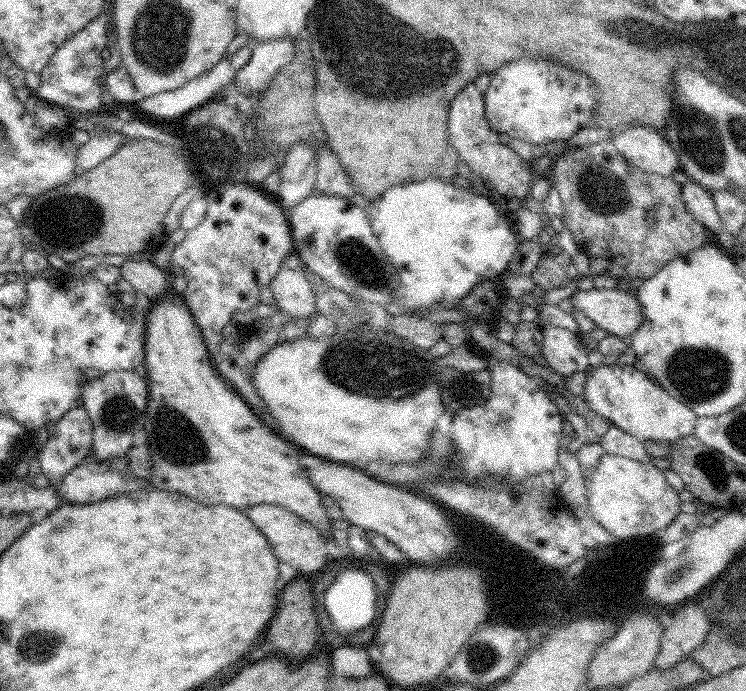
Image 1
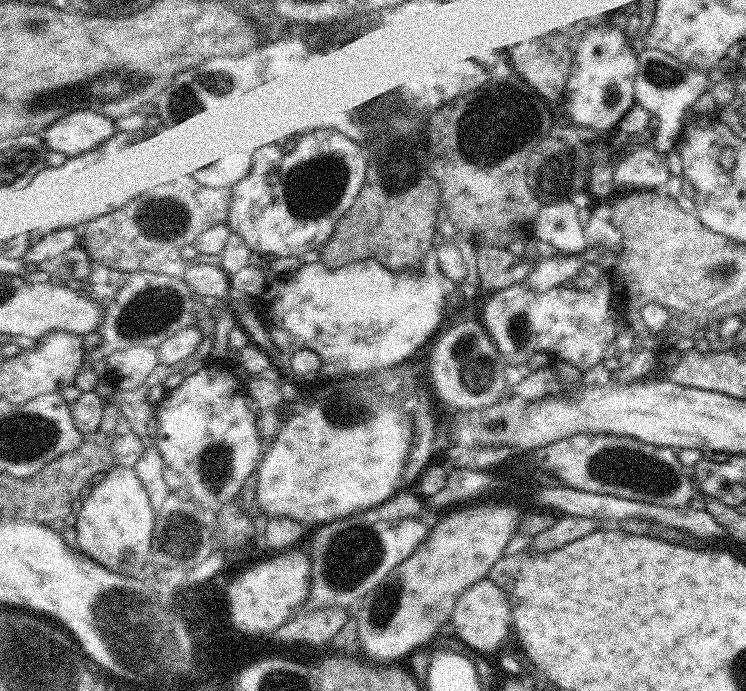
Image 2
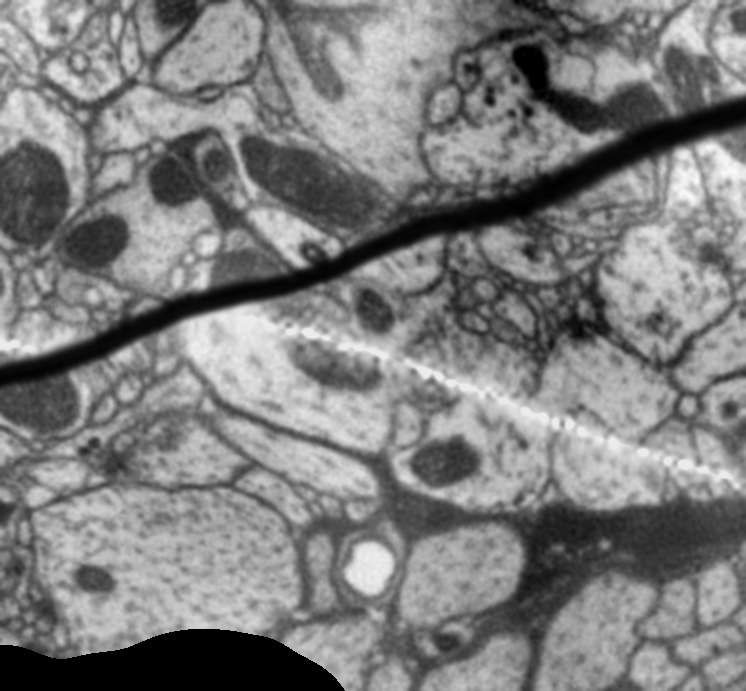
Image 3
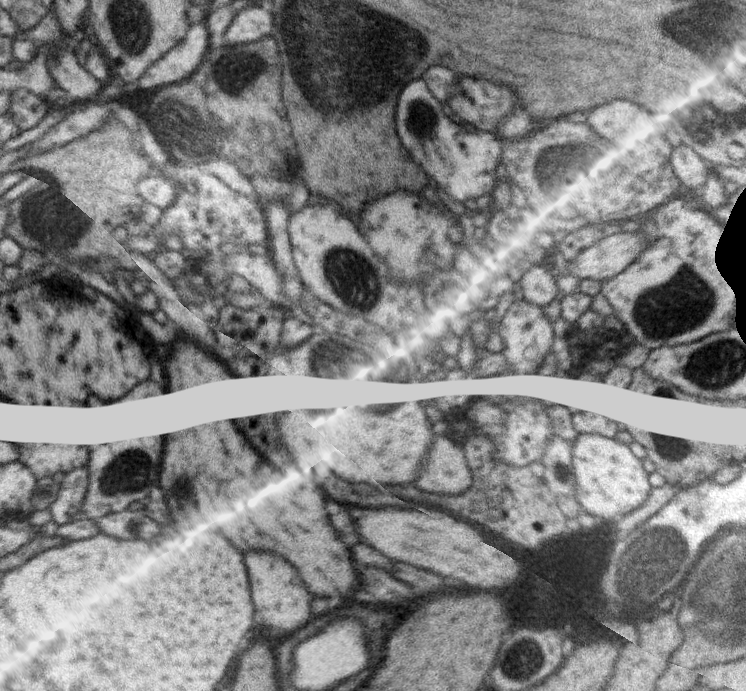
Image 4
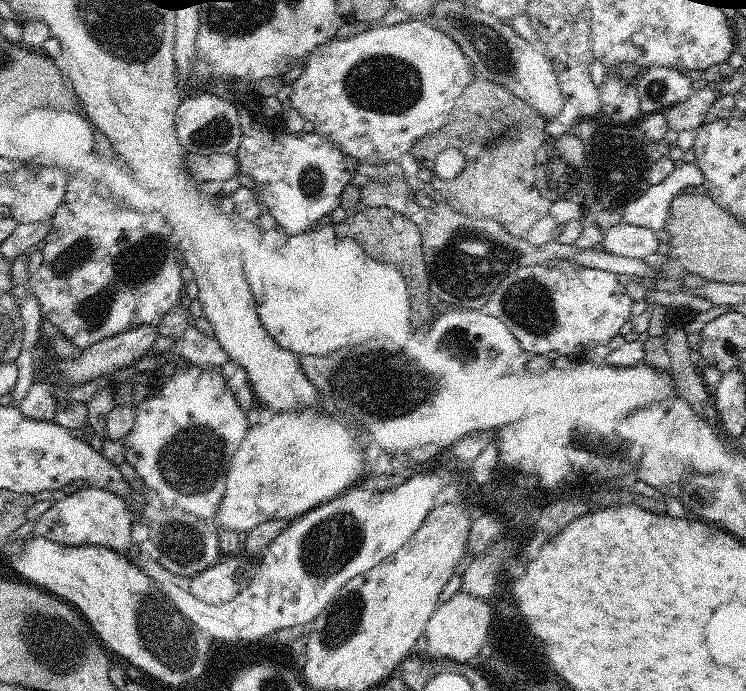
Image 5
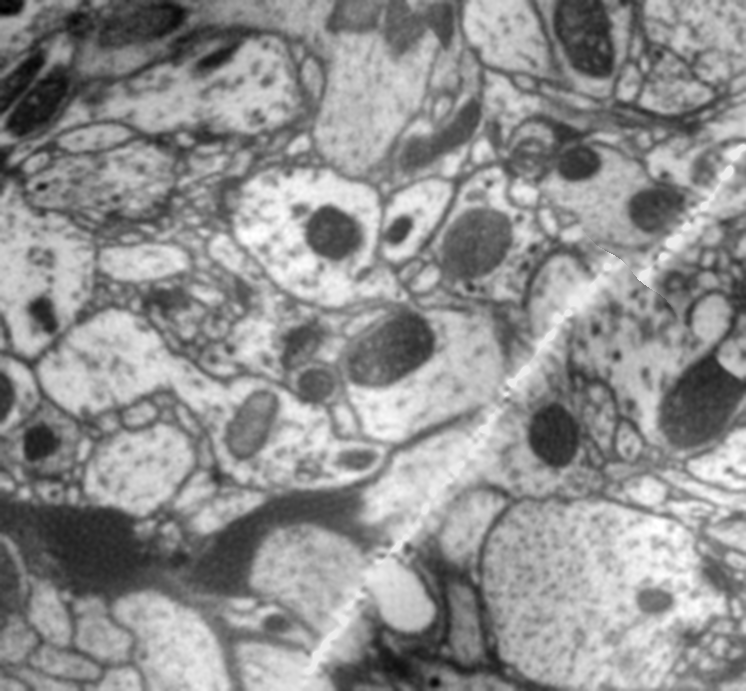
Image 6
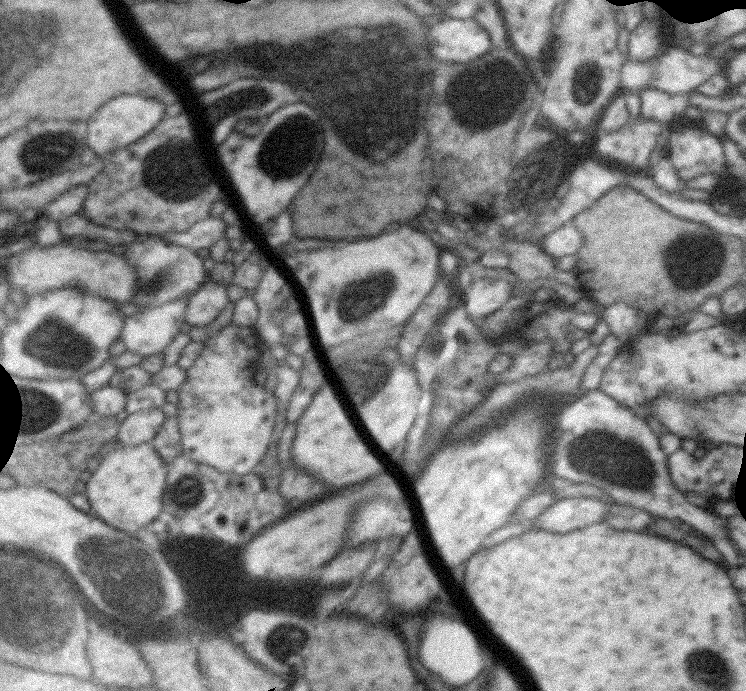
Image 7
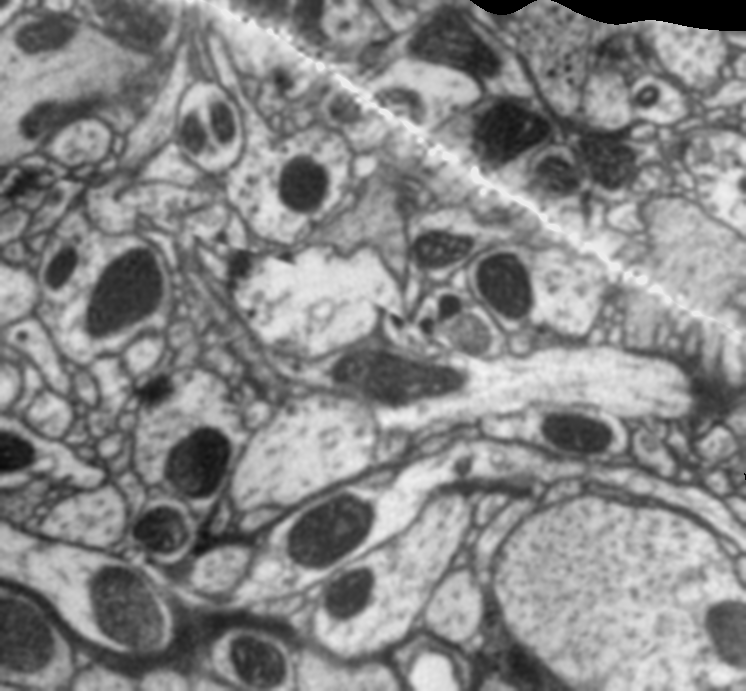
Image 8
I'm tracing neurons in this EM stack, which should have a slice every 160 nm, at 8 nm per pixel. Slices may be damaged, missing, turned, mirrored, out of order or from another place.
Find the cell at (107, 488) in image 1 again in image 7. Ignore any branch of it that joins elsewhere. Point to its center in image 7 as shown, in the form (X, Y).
(568, 515)

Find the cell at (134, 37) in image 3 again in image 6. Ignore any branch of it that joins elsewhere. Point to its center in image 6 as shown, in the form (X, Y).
(627, 84)

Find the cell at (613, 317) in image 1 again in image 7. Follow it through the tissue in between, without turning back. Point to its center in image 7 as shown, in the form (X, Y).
(106, 275)

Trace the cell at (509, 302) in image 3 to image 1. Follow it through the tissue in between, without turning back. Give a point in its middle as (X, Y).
(563, 351)

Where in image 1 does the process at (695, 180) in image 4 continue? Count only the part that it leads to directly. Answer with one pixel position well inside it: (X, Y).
(700, 204)

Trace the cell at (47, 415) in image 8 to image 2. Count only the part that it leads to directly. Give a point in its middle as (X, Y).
(86, 412)

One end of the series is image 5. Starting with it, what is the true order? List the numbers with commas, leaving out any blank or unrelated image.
5, 8, 2, 7, 4, 1, 6, 3

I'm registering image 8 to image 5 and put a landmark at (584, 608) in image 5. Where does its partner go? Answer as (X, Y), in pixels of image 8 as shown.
(563, 586)

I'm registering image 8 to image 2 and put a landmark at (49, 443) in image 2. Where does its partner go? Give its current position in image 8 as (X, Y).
(28, 451)

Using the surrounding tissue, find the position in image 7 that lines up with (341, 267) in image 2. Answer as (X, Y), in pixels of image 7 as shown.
(324, 243)

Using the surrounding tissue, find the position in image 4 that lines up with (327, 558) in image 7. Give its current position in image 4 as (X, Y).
(473, 582)

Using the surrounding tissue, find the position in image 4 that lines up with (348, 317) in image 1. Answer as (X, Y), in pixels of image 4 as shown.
(327, 312)

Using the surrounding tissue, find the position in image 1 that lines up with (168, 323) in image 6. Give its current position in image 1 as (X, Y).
(577, 356)

